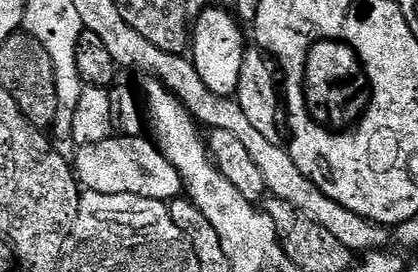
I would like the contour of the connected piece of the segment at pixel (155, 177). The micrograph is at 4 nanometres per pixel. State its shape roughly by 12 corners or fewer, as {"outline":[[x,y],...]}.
{"outline":[[147,137],[75,151],[84,190],[171,202],[184,181]]}

